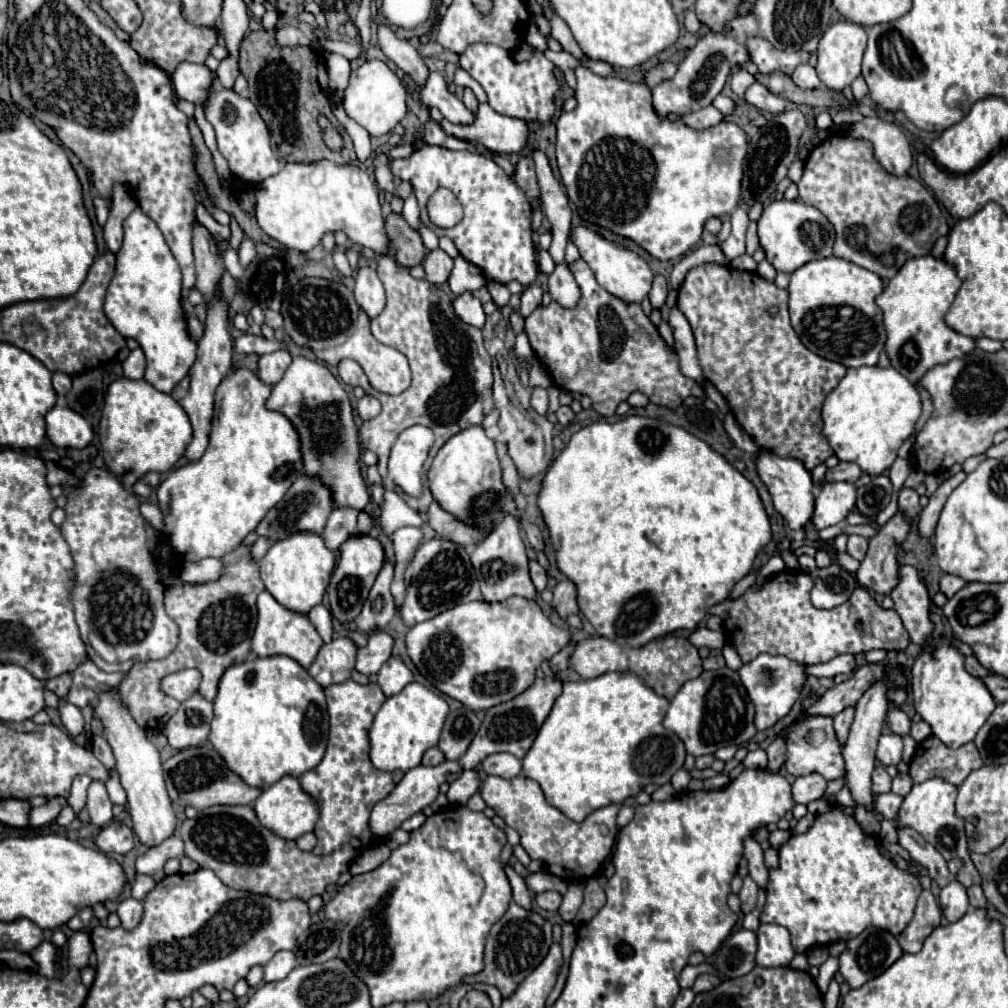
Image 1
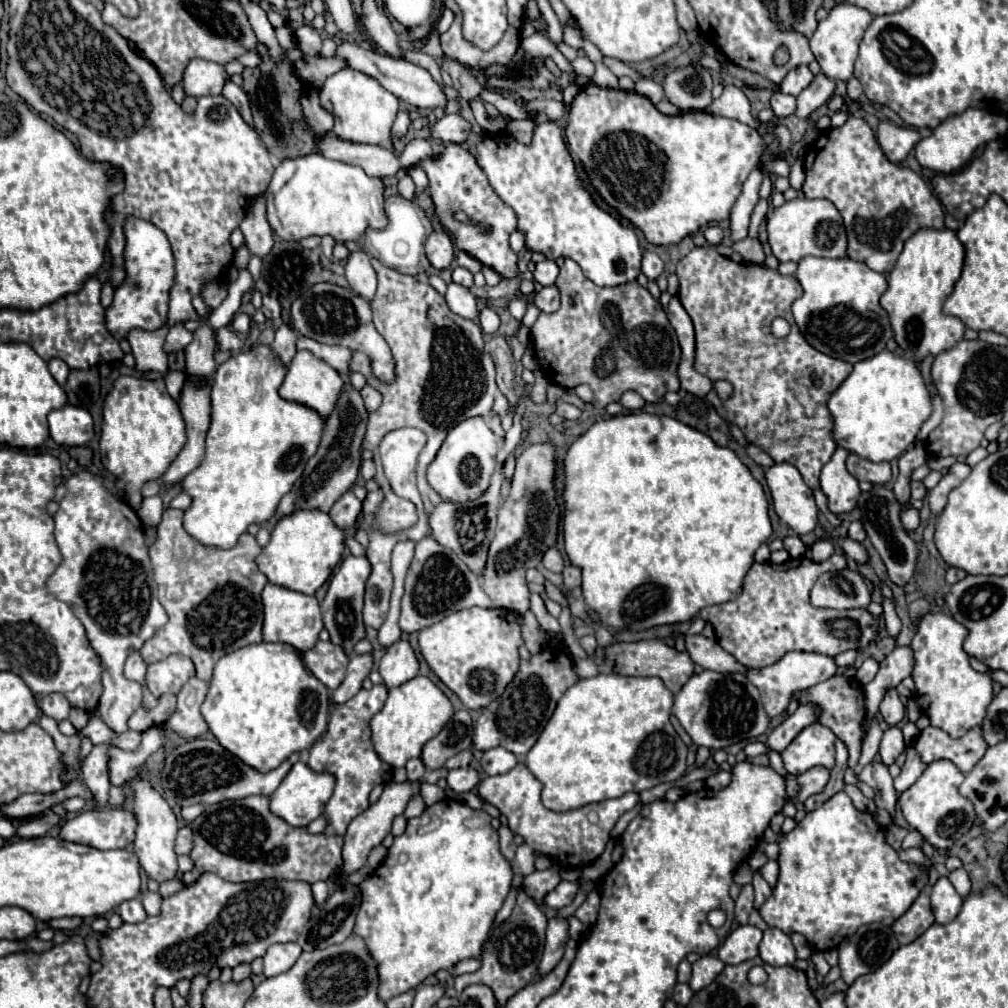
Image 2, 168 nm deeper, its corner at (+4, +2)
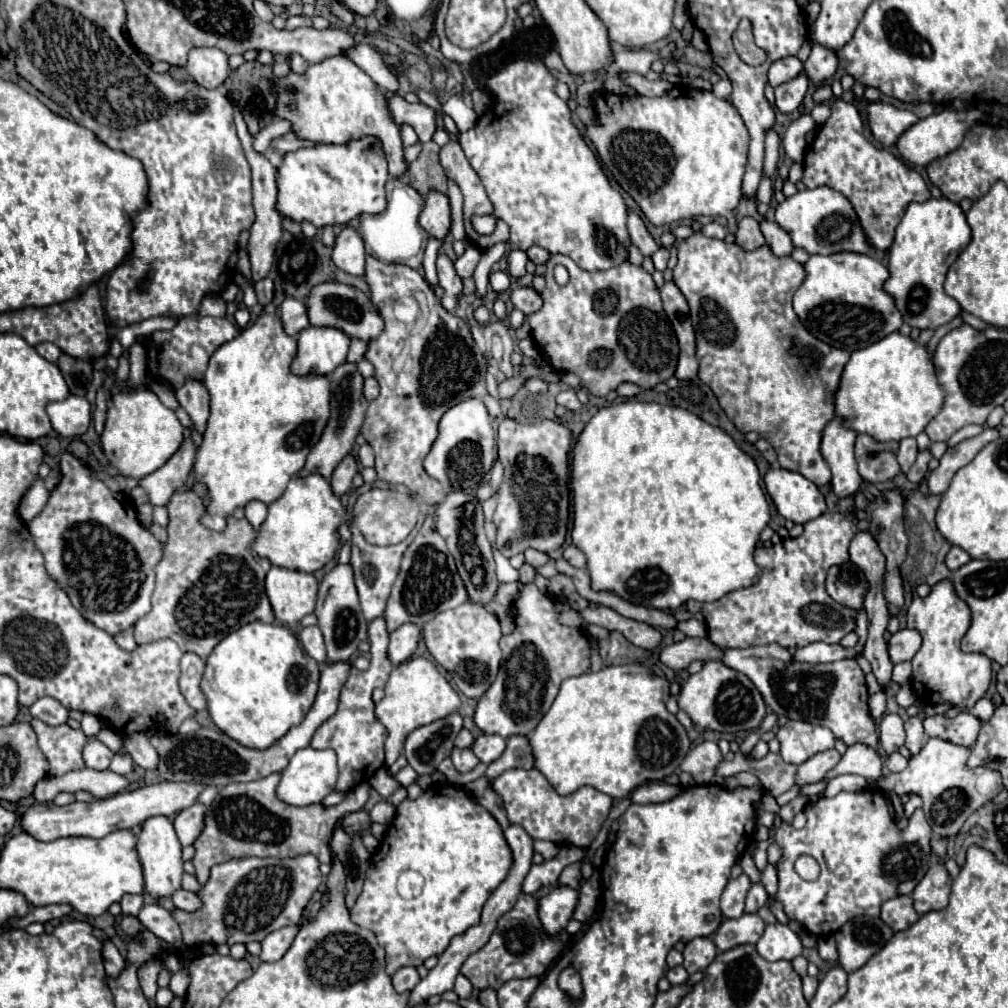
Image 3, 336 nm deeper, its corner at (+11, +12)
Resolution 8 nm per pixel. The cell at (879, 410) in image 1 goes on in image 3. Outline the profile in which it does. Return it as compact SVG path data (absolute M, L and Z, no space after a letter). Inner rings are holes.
M892 332L864 350L856 350L846 364L836 390L836 416L844 418L848 430L868 434L878 442L900 442L920 434L940 412L944 390L940 388L926 346Z

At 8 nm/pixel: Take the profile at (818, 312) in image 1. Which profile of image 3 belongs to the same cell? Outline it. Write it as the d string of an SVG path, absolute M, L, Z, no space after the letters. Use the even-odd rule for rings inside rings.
M836 252L828 256L814 254L804 264L804 270L806 270L806 278L794 294L794 312L798 314L804 328L812 332L816 338L820 338L822 342L846 352L854 352L882 340L884 336L892 334L902 326L902 316L896 310L892 296L888 296L882 290L882 284L888 278L888 268L878 258L858 252Z

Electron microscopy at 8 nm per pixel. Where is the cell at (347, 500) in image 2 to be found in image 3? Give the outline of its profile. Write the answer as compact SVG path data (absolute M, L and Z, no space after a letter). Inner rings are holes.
M346 456L346 458L338 464L338 468L334 470L334 474L332 474L332 480L330 480L332 492L334 492L336 496L346 494L346 492L352 488L352 478L354 478L356 472L358 472L356 460L354 460L352 456Z

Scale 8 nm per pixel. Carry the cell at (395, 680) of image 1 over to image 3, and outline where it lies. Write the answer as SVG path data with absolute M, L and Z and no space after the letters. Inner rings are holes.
M402 624L390 634L388 658L392 666L400 666L414 654L418 646L418 638L420 638L420 628L416 624Z

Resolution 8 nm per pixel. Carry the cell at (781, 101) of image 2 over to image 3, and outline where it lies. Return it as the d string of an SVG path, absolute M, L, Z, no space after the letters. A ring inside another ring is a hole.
M802 72L798 78L794 78L792 82L784 82L784 84L780 84L780 86L776 86L776 88L774 88L776 108L778 108L780 112L784 112L784 114L794 112L794 110L800 106L800 102L802 102L802 98L804 98L806 90L808 90L808 78L806 78L804 72Z

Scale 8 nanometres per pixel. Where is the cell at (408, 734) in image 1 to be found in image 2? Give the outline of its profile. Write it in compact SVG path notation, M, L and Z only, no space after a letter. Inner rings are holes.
M415 676L409 682L391 688L383 710L373 716L371 730L375 750L381 756L381 760L389 766L403 768L407 760L421 756L421 748L425 746L425 742L435 738L453 714L455 708L449 702L449 698L441 692L441 688L433 684L427 676Z

